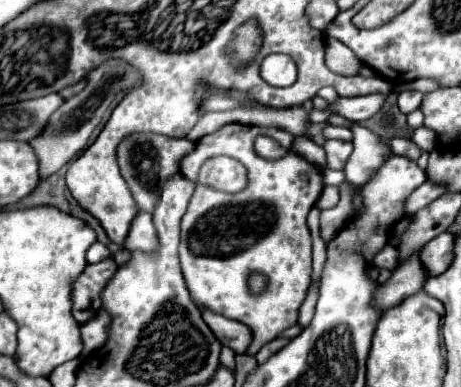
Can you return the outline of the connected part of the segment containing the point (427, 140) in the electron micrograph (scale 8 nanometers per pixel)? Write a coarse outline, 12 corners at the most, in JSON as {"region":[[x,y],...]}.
{"region":[[429,127],[415,129],[411,137],[421,149],[431,151],[437,135]]}

